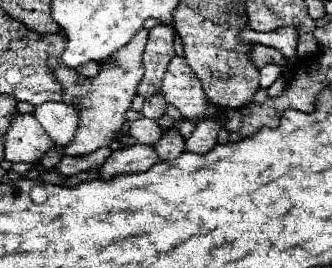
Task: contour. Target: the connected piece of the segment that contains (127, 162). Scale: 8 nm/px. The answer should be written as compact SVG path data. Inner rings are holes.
M134 144L130 148L122 148L112 152L110 158L98 168L102 180L110 180L120 174L132 174L132 172L146 172L152 164L158 162L158 154L152 146L146 144Z

